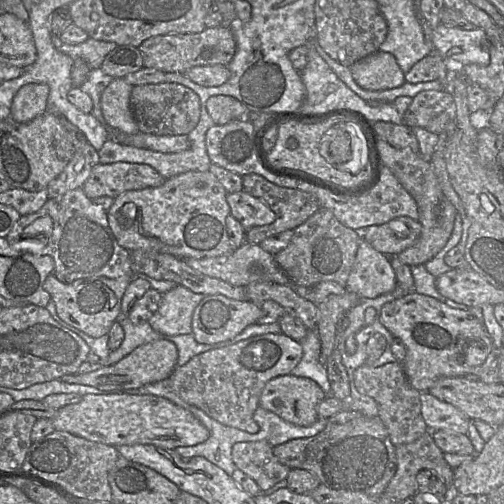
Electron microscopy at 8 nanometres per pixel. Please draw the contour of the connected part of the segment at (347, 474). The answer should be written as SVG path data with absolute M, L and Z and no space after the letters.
M350 409L327 418L325 429L312 437L273 447L273 454L291 469L312 472L320 483L332 489L361 491L371 497L383 495L397 469L395 446L379 416L367 417Z

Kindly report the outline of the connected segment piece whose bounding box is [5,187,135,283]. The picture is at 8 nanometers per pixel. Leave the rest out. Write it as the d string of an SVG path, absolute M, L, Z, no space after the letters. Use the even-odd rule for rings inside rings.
M82 187L49 198L36 212L21 215L5 238L16 250L36 256L51 256L55 263L53 274L63 283L91 277L135 276L130 251L118 244L109 227L107 211L101 205L93 203ZM44 216L51 217L53 221L53 232L49 240L22 238L24 228Z

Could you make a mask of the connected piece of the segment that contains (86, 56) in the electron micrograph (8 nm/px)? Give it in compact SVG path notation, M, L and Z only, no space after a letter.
M52 35L54 47L70 58L81 58L92 68L100 68L106 56L118 45L114 42L105 42L88 38L85 42L77 45L68 45L61 42L58 36Z

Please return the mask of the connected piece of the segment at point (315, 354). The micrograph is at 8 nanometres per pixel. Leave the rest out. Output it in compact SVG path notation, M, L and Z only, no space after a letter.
M308 330L299 343L302 345L303 356L290 374L315 381L326 395L330 395L331 387L327 369L321 361L321 340L317 330Z

